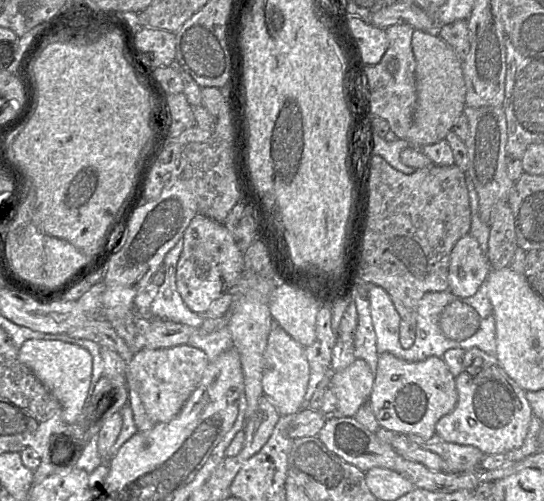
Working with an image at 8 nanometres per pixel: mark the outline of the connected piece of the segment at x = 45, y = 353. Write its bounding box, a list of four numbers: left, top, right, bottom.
[19,339,93,424]

